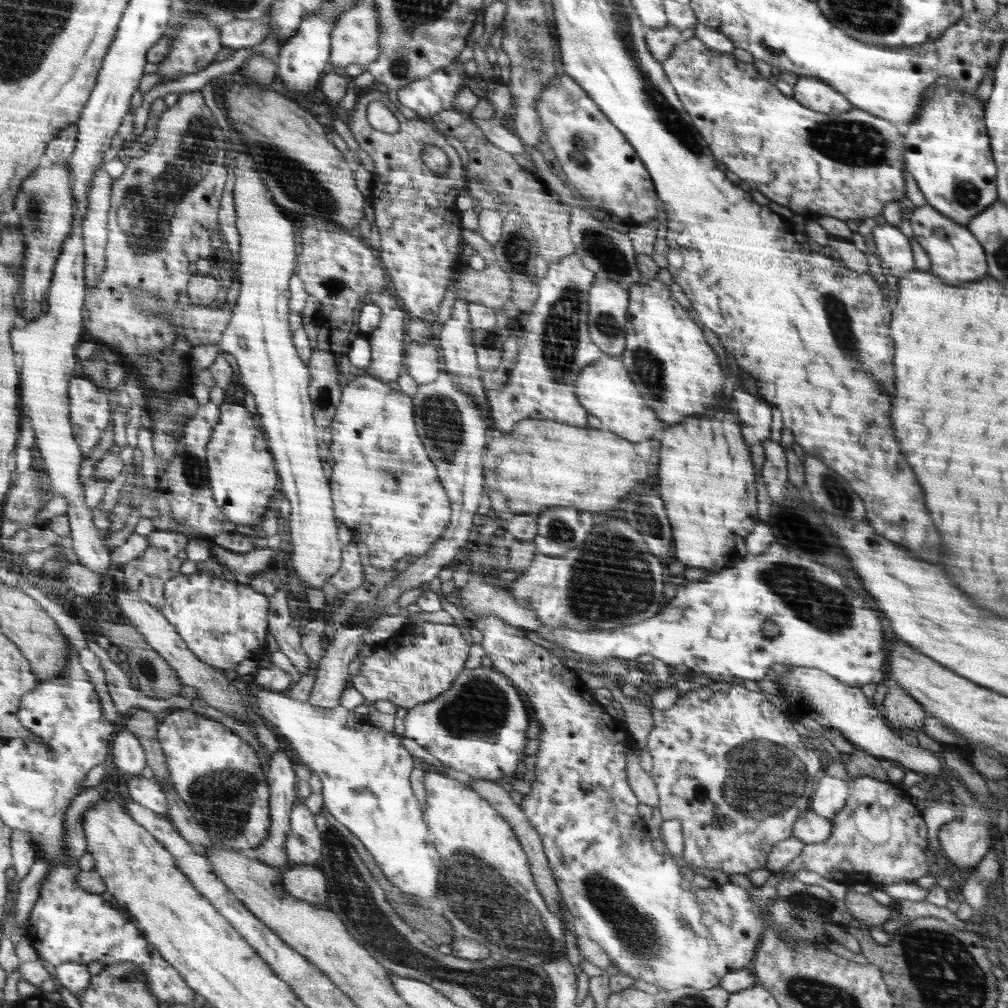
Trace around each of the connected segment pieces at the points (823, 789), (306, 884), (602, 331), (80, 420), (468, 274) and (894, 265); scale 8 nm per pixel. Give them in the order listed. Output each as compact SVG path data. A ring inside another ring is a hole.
M824 773L819 783L816 795L812 797L811 810L818 816L835 818L837 812L844 812L846 809L847 801L852 795L852 782Z
M313 865L291 866L283 875L285 889L300 900L308 901L315 907L325 906L330 894L326 894L326 876Z
M596 280L589 290L589 316L588 328L591 339L599 345L606 355L622 355L626 350L626 325L628 319L630 296L619 284L612 280Z
M74 377L71 384L71 419L76 442L80 445L83 460L98 446L110 420L106 393L102 394L94 381Z
M496 262L483 270L464 268L455 286L456 299L464 297L469 303L484 303L495 311L503 309L512 294L512 281Z
M887 222L878 224L871 235L877 248L876 256L888 268L892 281L915 270L910 240L898 227Z

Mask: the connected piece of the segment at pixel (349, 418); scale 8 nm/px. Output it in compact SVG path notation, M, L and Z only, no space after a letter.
M367 374L357 376L341 390L341 399L330 427L332 443L329 445L329 456L332 463L332 496L336 496L336 498L334 498L335 516L344 526L352 530L353 535L356 535L359 540L362 540L362 542L368 546L368 550L370 550L370 560L367 564L378 571L390 571L390 569L396 567L398 561L404 559L406 556L415 555L418 558L426 555L436 543L443 539L443 533L447 530L446 526L449 526L451 522L451 499L448 500L448 496L446 496L446 492L444 492L446 489L442 488L442 484L440 484L440 480L438 480L438 474L436 474L436 468L434 468L434 464L428 460L428 453L424 448L424 443L418 436L417 428L415 427L411 396L397 390L394 385L386 384L383 380L376 377Z

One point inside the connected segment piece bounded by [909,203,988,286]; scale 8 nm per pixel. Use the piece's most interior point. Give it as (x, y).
(956, 256)

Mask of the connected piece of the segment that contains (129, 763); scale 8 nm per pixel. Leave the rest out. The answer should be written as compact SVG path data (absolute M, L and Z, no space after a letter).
M125 727L113 738L112 756L118 770L126 774L140 775L147 766L147 756L138 737Z

